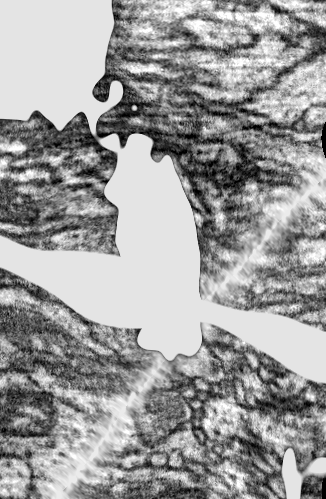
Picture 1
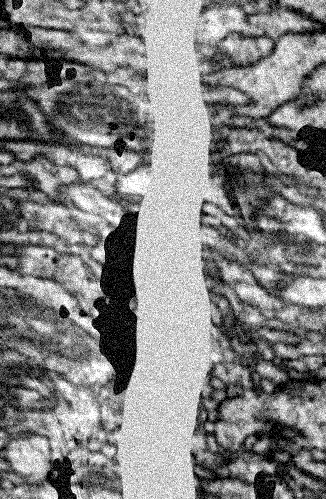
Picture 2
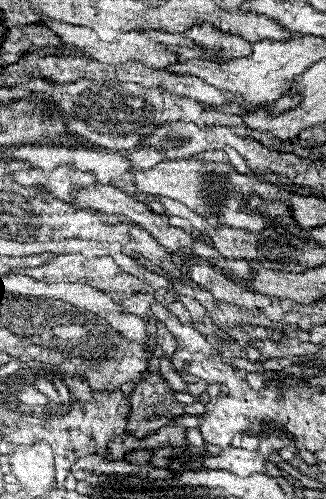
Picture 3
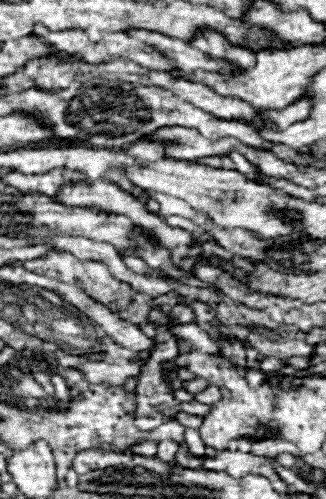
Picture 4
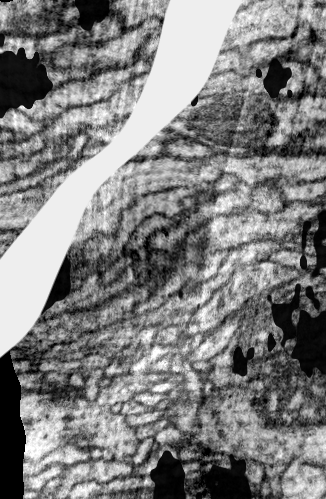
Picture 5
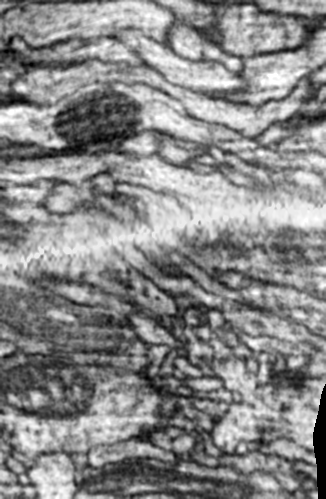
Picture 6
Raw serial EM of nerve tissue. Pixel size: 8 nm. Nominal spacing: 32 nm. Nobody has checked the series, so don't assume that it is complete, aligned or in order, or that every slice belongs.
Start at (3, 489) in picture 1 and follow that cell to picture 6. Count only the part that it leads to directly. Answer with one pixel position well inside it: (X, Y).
(54, 475)

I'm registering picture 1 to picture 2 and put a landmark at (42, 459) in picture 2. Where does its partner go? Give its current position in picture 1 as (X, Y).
(23, 486)

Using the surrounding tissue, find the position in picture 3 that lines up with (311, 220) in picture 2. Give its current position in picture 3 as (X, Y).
(287, 213)

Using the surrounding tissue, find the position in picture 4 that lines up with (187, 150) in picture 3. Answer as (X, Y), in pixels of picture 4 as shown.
(189, 152)

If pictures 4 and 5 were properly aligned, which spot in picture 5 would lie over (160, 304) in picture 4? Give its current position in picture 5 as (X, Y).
(187, 320)

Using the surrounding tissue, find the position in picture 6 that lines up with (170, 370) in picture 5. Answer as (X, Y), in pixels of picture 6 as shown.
(189, 352)

